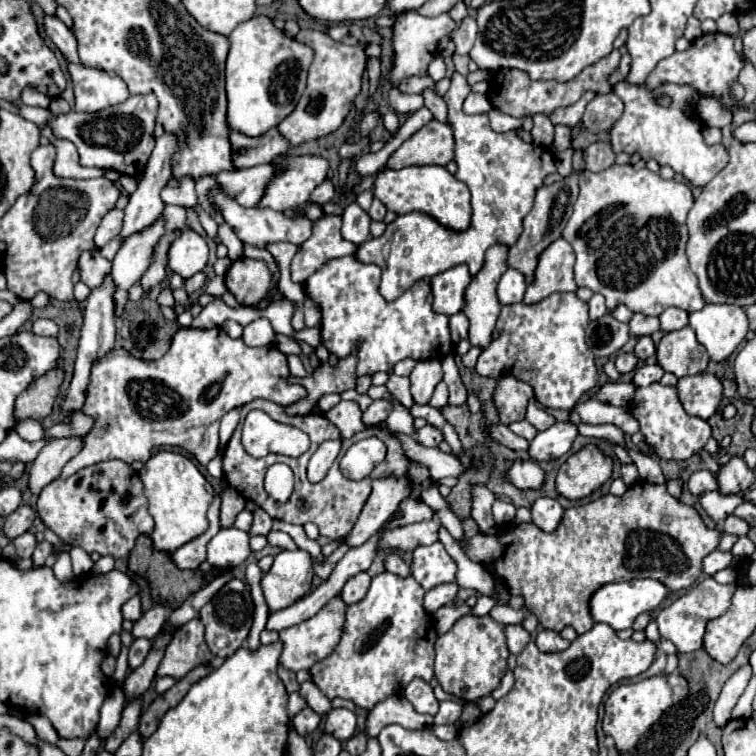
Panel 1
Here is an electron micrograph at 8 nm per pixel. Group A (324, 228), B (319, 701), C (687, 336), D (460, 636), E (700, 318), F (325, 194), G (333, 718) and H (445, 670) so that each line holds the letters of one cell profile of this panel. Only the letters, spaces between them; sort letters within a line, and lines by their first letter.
A
B
C
D H
E
F
G

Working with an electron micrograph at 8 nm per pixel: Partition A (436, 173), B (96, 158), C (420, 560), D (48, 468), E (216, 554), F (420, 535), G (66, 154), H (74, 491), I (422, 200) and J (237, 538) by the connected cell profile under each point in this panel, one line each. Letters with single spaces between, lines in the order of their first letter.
A I
B
C
D
E J
F
G
H

